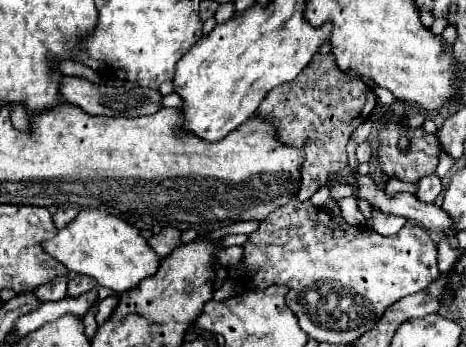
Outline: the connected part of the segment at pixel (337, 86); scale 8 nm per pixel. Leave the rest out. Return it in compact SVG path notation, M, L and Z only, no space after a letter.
M315 54L293 82L281 84L265 96L257 114L273 118L281 142L297 146L307 154L301 168L301 190L297 194L301 202L309 200L333 174L347 166L347 140L351 132L373 114L375 106L377 96L371 94L371 88L363 80L347 80L345 74L337 70L333 54Z

